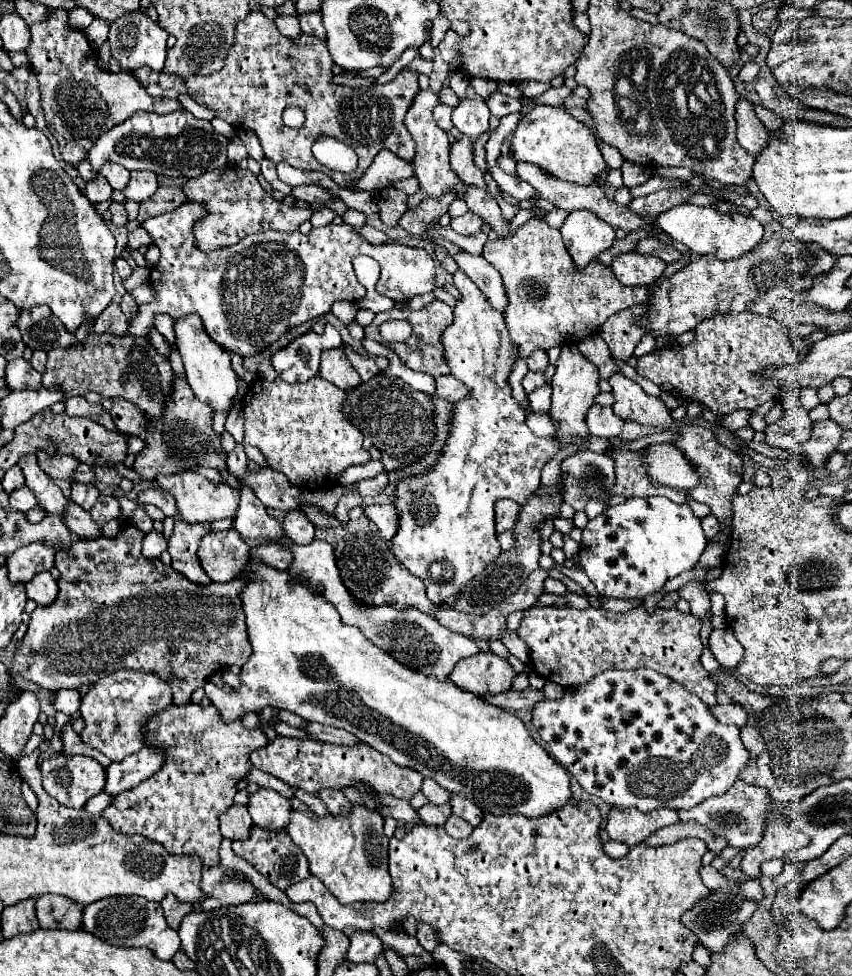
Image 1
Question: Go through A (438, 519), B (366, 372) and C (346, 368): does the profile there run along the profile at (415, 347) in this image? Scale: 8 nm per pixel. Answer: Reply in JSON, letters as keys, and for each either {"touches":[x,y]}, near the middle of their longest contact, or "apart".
{"A":{"touches":[441,343]},"B":"apart","C":"apart"}

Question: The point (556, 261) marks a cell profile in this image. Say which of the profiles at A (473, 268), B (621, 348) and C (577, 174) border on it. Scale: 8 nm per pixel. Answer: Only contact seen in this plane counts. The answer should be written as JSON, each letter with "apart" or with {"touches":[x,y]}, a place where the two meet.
{"A":{"touches":[501,279]},"B":{"touches":[618,312]},"C":"apart"}

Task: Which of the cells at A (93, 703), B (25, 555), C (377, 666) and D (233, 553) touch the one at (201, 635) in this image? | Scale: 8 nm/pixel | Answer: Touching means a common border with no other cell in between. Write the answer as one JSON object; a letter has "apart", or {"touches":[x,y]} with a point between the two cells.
{"A":{"touches":[143,670]},"B":{"touches":[54,557]},"C":{"touches":[245,620]},"D":{"touches":[225,581]}}

